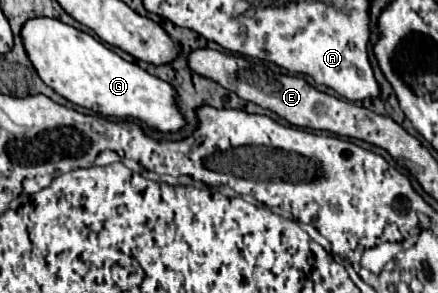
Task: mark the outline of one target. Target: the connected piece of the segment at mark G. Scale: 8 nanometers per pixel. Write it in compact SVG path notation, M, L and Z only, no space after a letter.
M32 18L24 24L22 38L38 76L72 104L102 116L138 118L148 128L164 134L184 128L186 120L178 108L176 88L148 74L138 64L120 58L94 36L56 18Z

